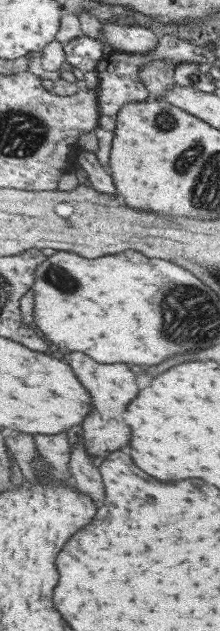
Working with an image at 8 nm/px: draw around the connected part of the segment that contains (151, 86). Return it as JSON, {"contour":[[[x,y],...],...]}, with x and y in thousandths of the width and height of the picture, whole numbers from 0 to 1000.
{"contour":[[[709,92],[677,100],[641,100],[632,119],[673,138],[682,154],[700,157],[755,157],[755,147],[795,135],[795,97]]]}

